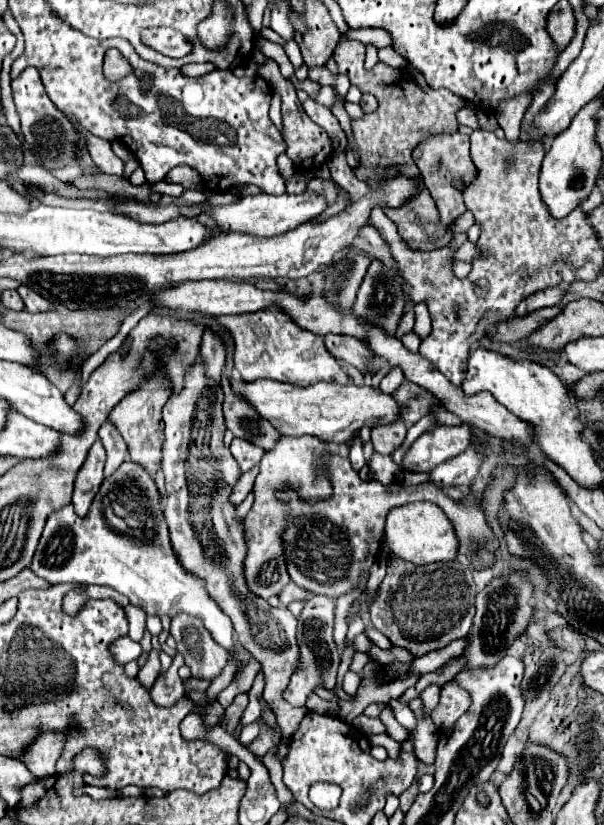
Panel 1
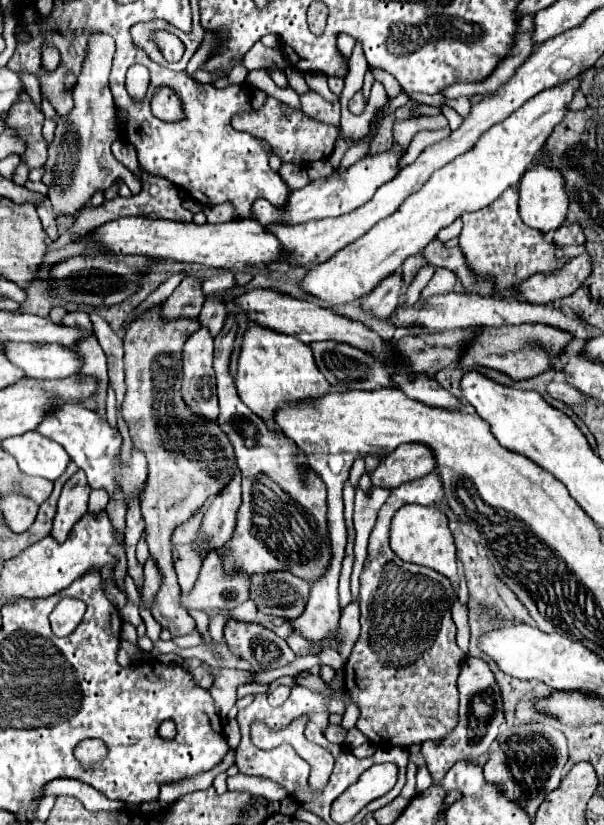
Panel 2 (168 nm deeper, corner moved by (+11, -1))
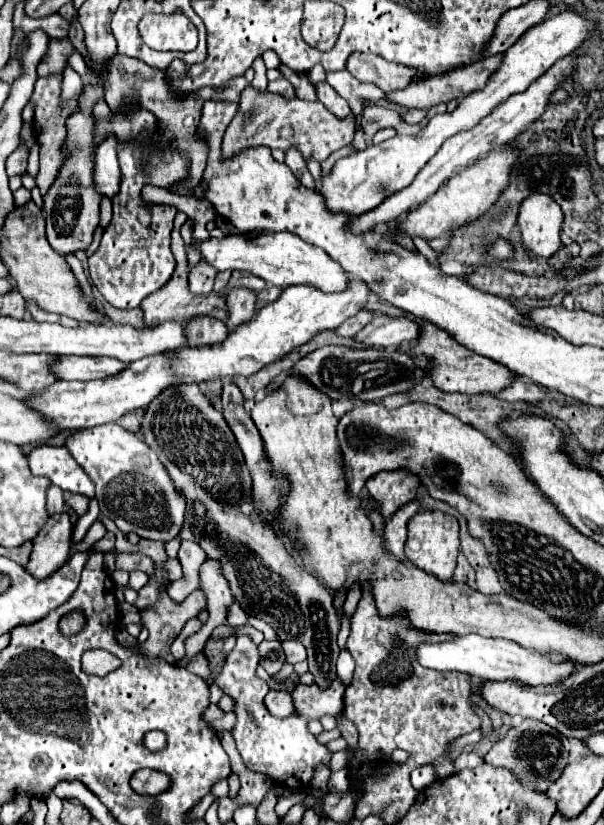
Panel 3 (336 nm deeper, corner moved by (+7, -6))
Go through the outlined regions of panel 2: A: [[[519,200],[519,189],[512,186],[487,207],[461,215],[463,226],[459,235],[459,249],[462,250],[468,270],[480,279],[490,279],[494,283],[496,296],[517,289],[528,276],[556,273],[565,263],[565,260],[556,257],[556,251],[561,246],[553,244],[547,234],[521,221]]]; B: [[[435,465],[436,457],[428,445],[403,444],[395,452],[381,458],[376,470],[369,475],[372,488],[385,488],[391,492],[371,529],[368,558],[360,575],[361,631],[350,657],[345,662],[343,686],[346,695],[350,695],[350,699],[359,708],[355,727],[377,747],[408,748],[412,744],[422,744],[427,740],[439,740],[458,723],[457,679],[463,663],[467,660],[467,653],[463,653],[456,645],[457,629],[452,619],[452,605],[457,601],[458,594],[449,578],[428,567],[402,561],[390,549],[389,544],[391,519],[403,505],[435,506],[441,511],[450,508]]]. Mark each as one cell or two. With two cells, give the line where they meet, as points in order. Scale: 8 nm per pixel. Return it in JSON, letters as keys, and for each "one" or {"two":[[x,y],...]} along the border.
{"A":"one","B":{"two":[[434,470],[415,479],[406,480],[391,490]]}}

